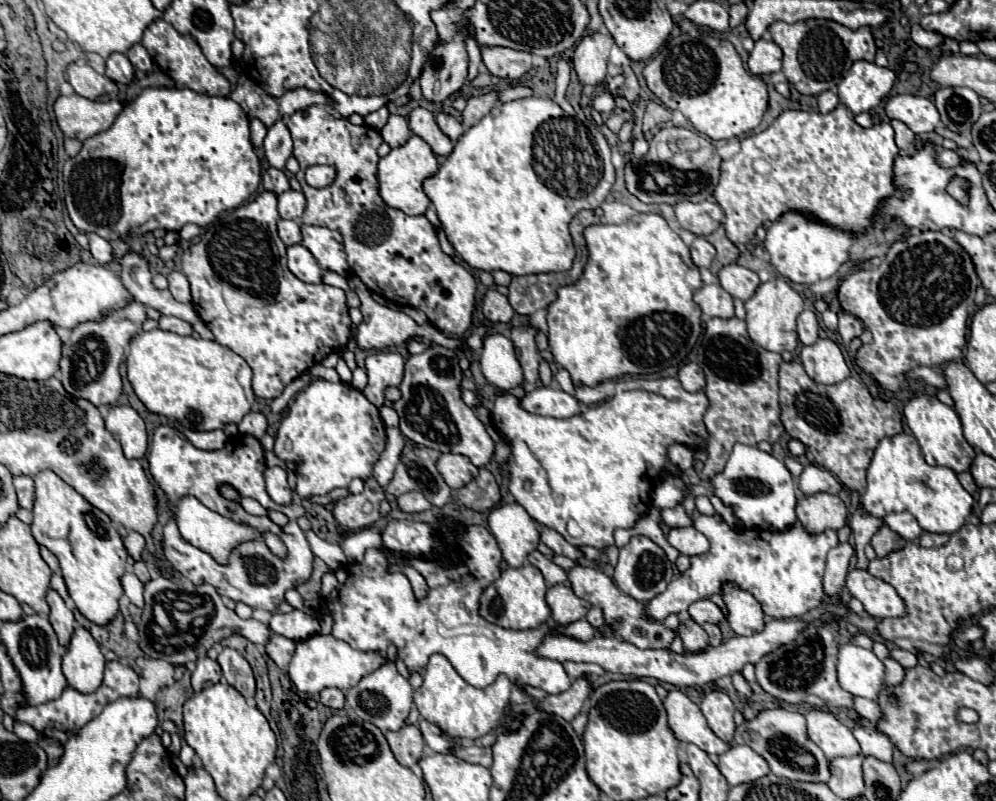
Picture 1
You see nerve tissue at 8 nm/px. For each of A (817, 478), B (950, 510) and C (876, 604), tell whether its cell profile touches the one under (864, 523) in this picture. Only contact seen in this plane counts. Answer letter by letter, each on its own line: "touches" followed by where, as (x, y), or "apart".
A: apart
B: touches (869, 515)
C: touches (859, 567)

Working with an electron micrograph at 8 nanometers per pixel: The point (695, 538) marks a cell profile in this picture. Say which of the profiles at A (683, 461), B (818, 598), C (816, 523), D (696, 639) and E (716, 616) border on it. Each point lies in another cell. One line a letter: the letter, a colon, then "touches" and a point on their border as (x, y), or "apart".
A: apart
B: touches (705, 537)
C: apart
D: apart
E: apart

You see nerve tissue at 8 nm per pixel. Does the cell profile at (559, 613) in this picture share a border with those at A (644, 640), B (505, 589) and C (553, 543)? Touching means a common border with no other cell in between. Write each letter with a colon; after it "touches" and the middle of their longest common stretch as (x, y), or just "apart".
A: touches (577, 595)
B: touches (547, 603)
C: apart

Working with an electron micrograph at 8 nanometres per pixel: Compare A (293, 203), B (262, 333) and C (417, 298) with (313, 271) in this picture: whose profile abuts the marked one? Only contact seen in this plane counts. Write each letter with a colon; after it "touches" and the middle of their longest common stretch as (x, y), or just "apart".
A: apart
B: touches (299, 278)
C: apart

